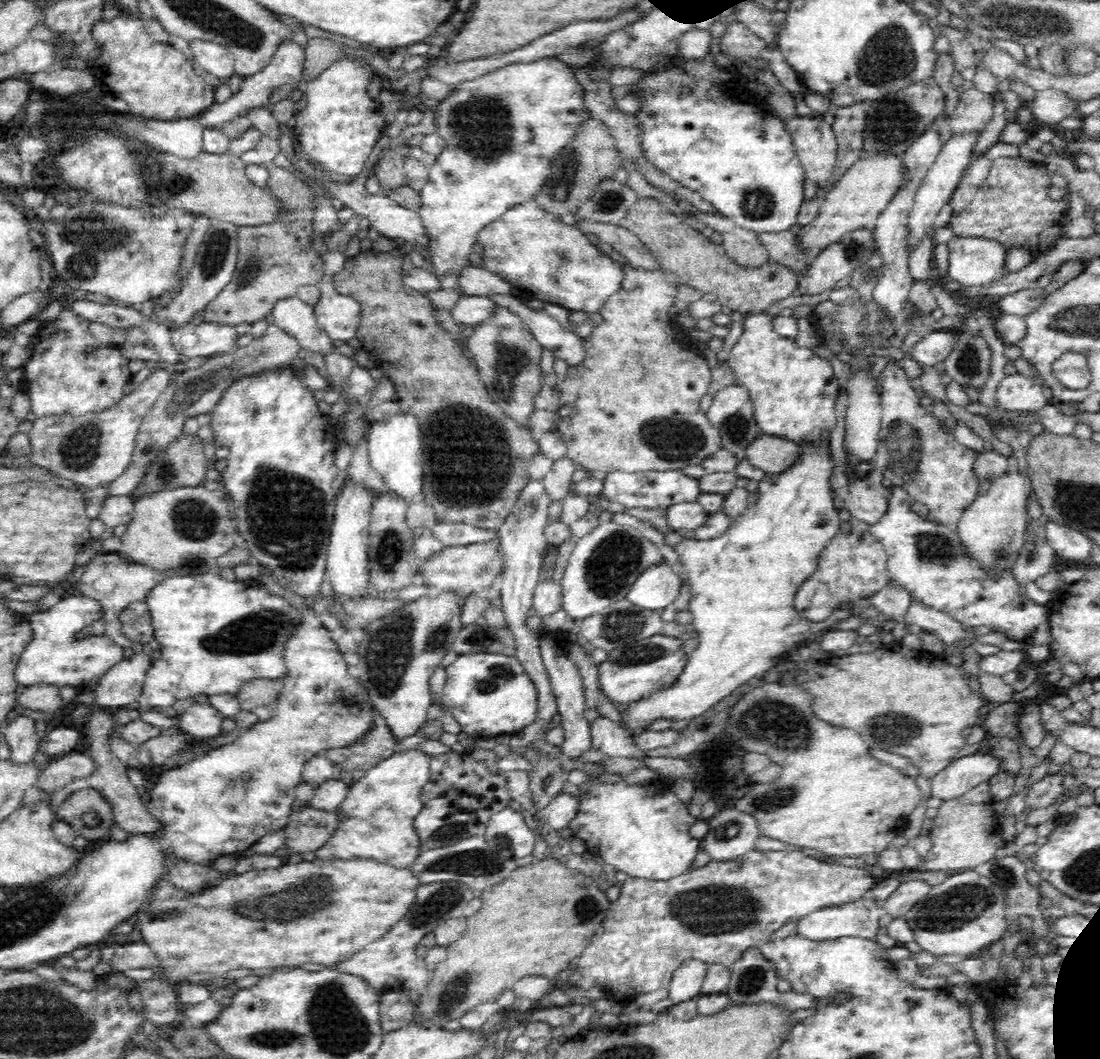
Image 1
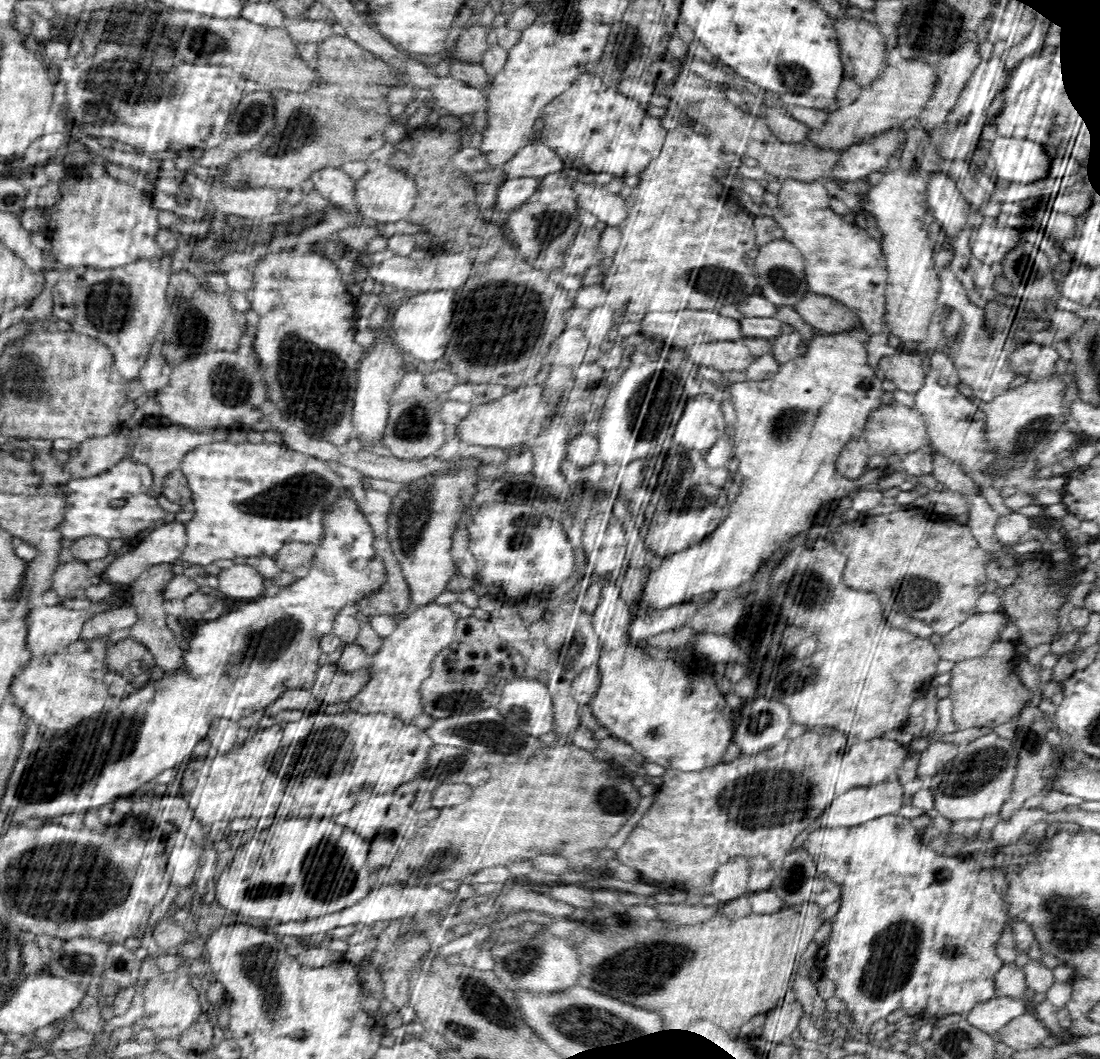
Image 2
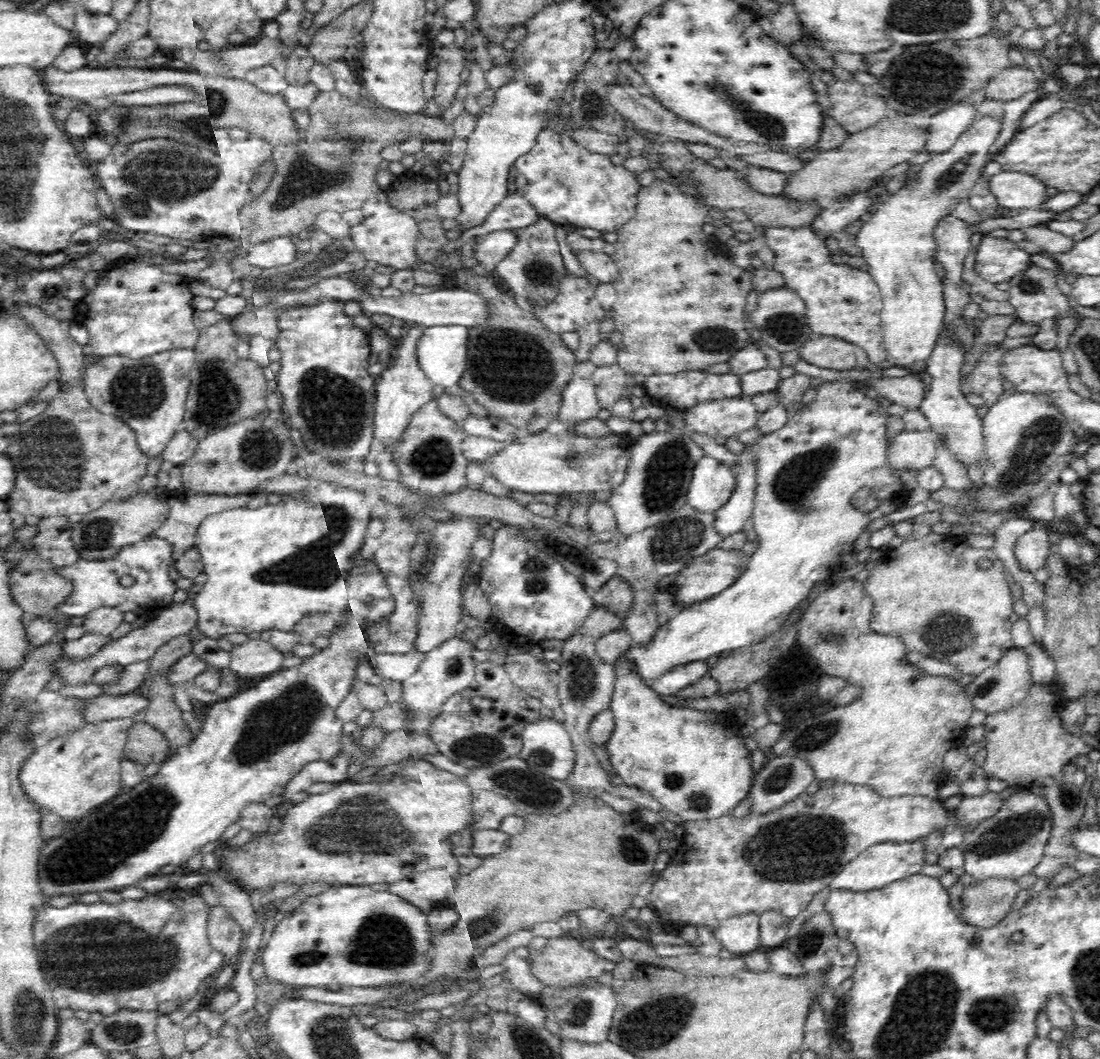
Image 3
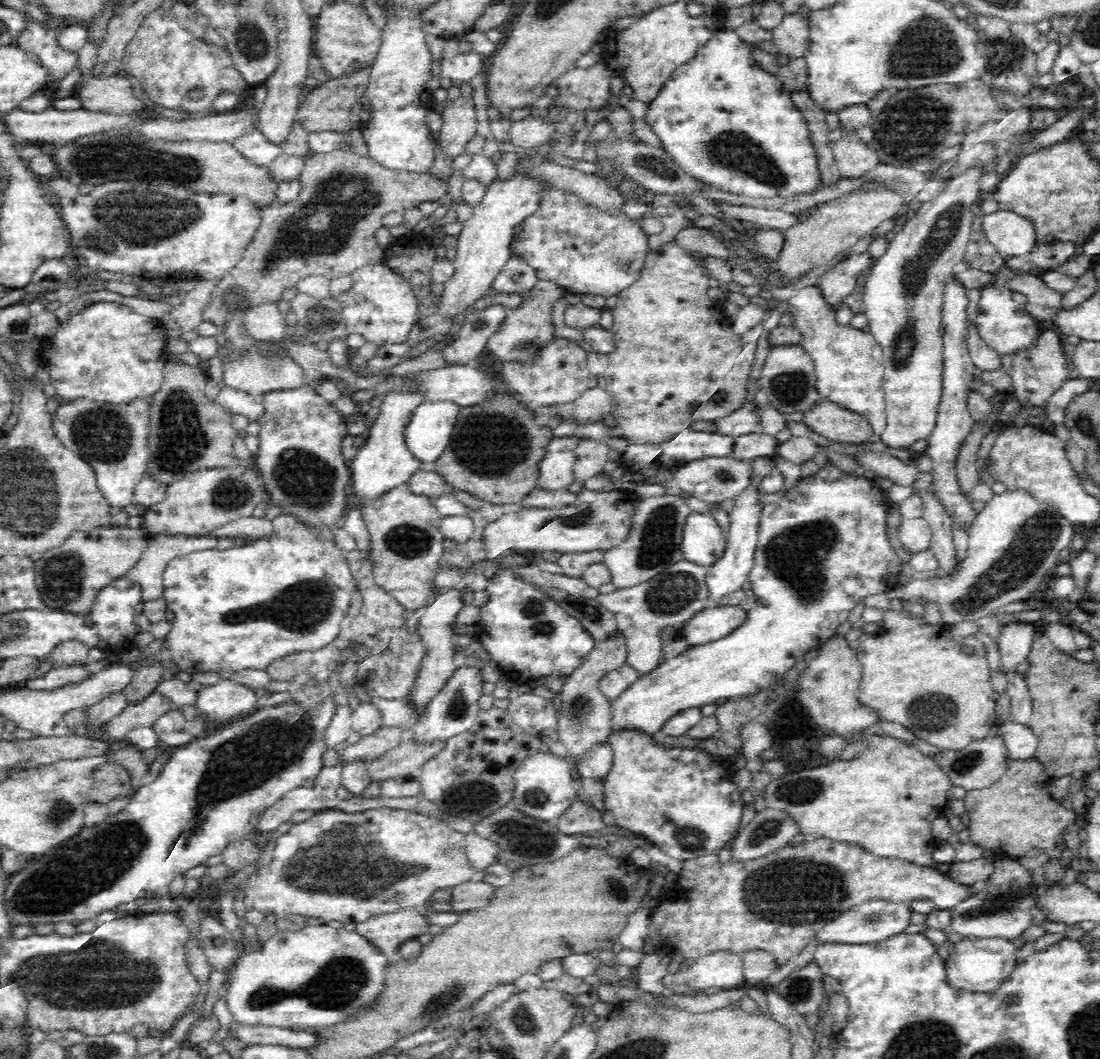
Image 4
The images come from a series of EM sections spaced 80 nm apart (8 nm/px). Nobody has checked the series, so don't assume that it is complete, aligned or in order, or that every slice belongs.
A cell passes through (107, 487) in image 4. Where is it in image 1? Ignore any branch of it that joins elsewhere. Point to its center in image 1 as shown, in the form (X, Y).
(92, 452)

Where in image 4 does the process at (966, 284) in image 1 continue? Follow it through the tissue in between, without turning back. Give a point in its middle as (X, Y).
(1011, 235)

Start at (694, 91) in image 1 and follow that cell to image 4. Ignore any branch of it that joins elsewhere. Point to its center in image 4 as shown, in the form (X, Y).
(724, 120)

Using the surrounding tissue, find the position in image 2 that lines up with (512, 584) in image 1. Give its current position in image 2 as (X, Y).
(544, 431)

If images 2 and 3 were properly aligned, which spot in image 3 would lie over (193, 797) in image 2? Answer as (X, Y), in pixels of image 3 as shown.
(228, 872)

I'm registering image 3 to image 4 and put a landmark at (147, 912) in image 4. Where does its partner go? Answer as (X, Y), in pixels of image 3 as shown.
(170, 888)

